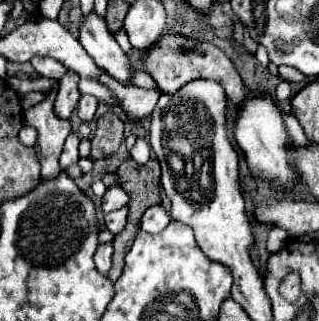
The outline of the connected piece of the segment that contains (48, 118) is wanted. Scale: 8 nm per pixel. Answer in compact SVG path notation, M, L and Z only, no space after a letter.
M57 87L45 91L45 99L27 111L23 111L23 119L27 125L37 129L37 159L41 163L41 177L53 179L61 173L59 155L67 135L71 133L71 123L57 117L53 111L53 103L57 97Z

